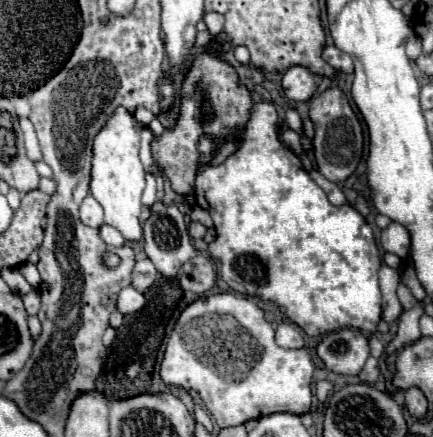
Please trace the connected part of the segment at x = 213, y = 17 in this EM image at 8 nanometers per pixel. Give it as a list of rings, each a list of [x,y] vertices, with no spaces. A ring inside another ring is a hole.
[[[206,12],[206,14],[204,14],[204,22],[206,22],[208,30],[216,36],[218,32],[222,32],[222,26],[224,26],[224,16],[220,16],[218,12]]]

